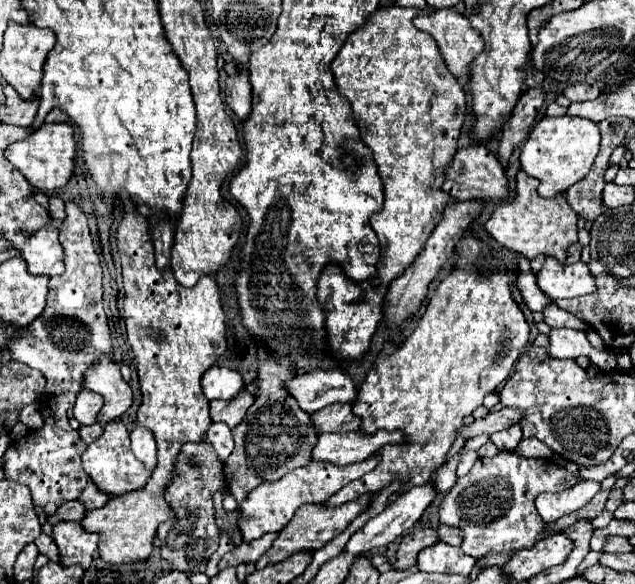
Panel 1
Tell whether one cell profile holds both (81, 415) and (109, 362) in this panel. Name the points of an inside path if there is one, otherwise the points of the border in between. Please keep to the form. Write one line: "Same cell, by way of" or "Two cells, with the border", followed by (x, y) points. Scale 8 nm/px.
Two cells, with the border (82, 390), (94, 391), (103, 398), (104, 405), (101, 409), (101, 412), (99, 413), (97, 419), (98, 422)

